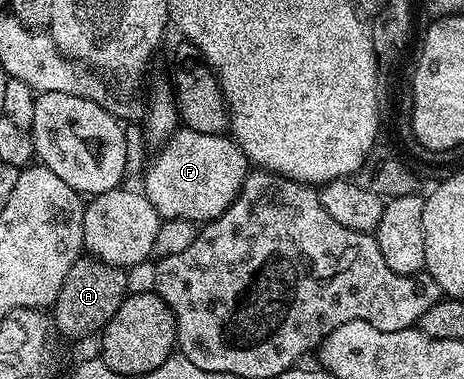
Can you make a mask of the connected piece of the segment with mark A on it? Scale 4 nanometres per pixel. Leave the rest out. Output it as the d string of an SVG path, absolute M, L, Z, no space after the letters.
M81 258L77 260L76 265L70 270L70 274L66 274L66 282L62 282L62 290L58 290L58 298L50 308L50 319L57 333L65 341L68 341L84 340L87 336L93 335L92 337L95 337L103 332L106 325L110 322L110 318L114 318L118 306L122 306L122 302L130 295L128 276L129 273L125 269L118 266L110 266L106 262L95 258Z

